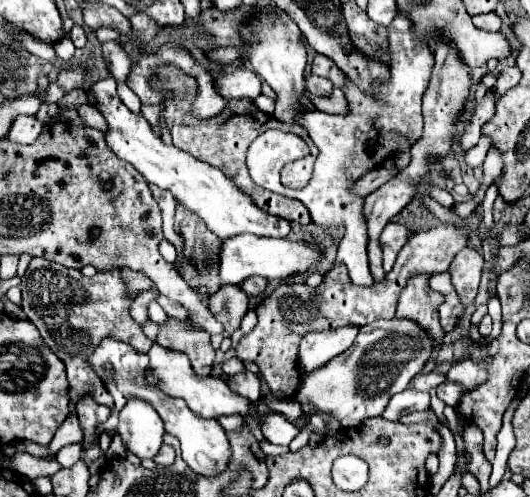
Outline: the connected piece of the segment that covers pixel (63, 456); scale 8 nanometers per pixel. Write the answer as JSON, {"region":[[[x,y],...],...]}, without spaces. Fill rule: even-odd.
{"region":[[[70,443],[66,447],[62,447],[58,453],[56,453],[56,459],[62,467],[72,467],[82,455],[82,445],[80,443]]]}

